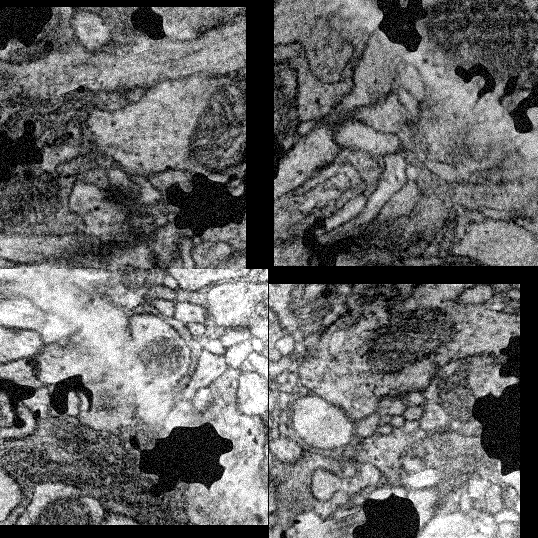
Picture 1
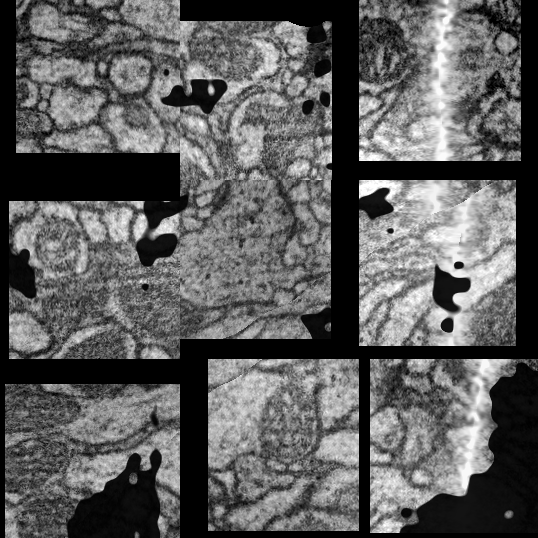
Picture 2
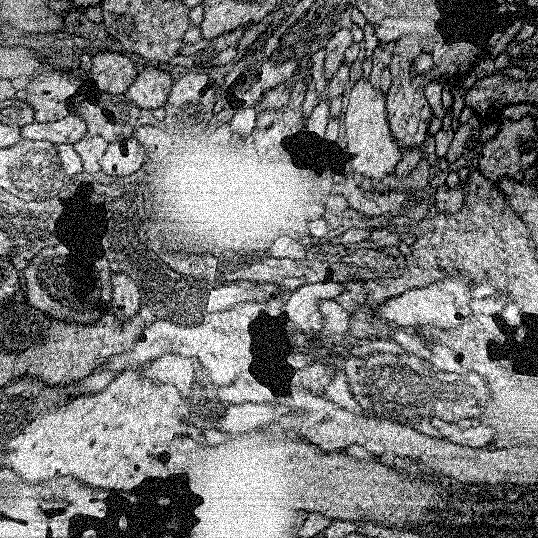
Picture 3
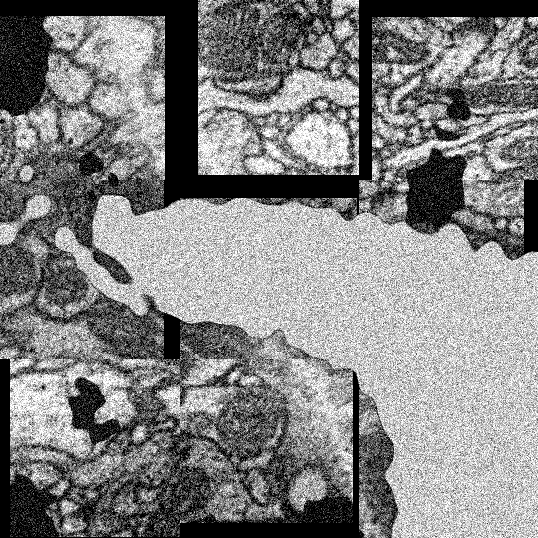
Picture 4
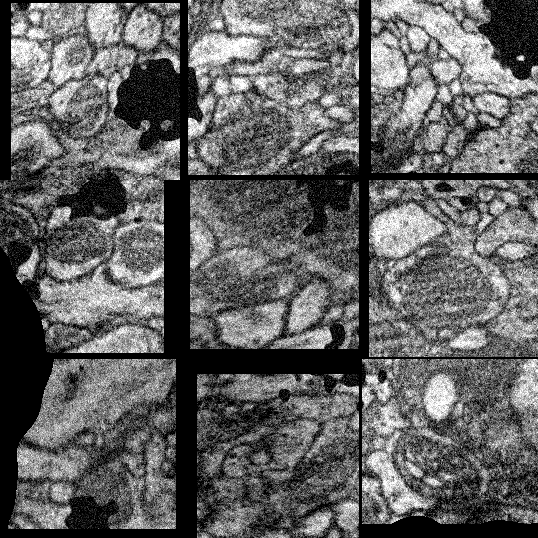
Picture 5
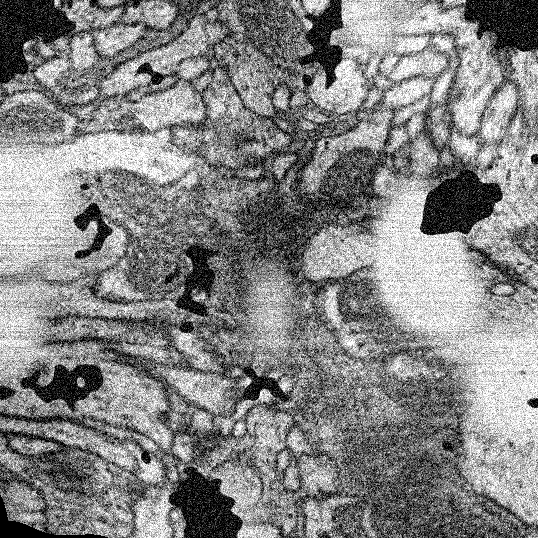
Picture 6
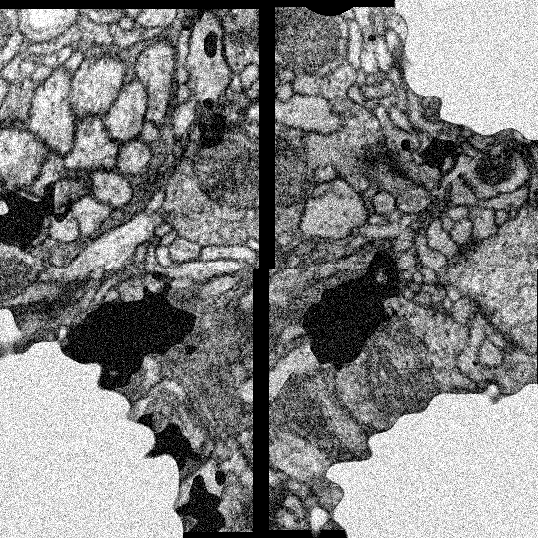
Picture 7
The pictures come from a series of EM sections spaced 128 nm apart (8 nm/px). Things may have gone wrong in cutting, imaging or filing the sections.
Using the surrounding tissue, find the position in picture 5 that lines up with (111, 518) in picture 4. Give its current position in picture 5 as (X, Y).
(231, 478)

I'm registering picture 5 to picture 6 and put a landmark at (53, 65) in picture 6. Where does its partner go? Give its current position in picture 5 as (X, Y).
(71, 80)

